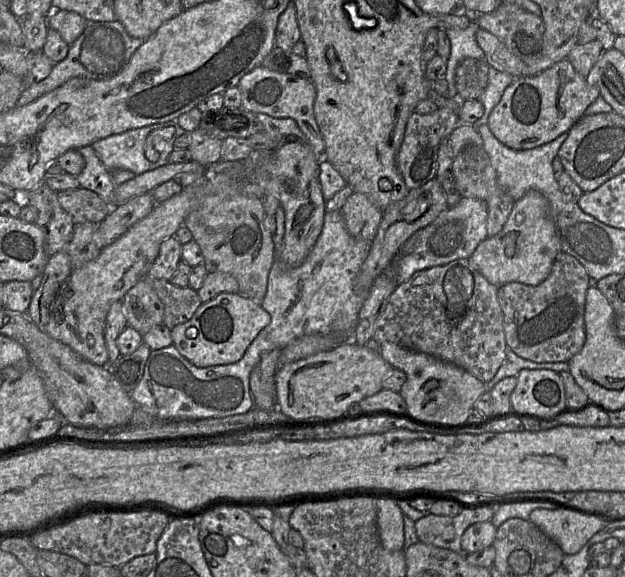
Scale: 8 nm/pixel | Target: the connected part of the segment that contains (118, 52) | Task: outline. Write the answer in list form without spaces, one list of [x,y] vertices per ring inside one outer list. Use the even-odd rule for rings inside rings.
[[[118,20],[111,22],[88,22],[83,33],[69,46],[66,58],[54,64],[50,75],[46,79],[26,86],[16,106],[25,106],[74,77],[108,80],[116,76],[127,65],[133,53],[143,42],[144,40],[140,38],[130,36]]]

